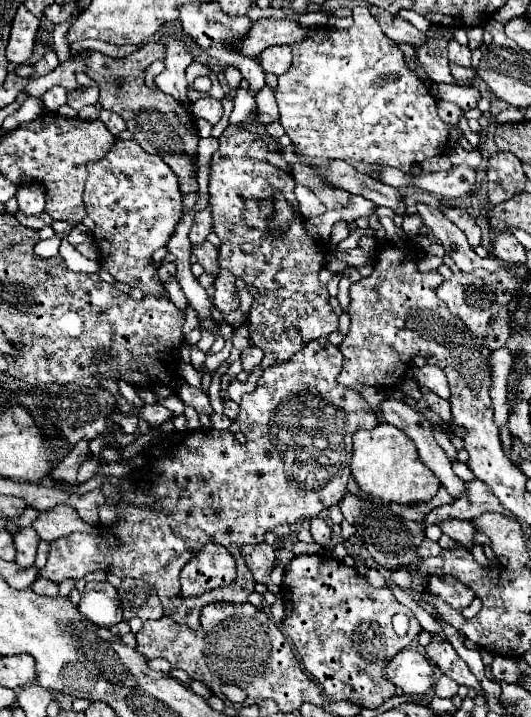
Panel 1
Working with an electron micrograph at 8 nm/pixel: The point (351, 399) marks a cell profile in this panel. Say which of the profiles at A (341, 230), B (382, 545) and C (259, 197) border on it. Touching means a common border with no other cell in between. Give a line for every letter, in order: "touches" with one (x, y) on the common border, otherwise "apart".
A: apart
B: touches (341, 498)
C: touches (301, 349)

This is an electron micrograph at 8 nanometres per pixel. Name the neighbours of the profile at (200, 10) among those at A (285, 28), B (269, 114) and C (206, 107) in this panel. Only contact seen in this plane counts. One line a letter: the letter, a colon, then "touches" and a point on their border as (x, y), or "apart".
A: touches (238, 40)
B: touches (260, 90)
C: apart

